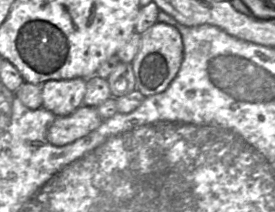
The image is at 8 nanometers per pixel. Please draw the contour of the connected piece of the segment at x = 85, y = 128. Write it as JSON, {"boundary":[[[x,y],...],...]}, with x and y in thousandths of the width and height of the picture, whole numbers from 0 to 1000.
{"boundary":[[[295,495],[244,547],[204,547],[171,627],[175,665],[200,689],[262,675],[353,608],[375,566],[349,505]]]}

